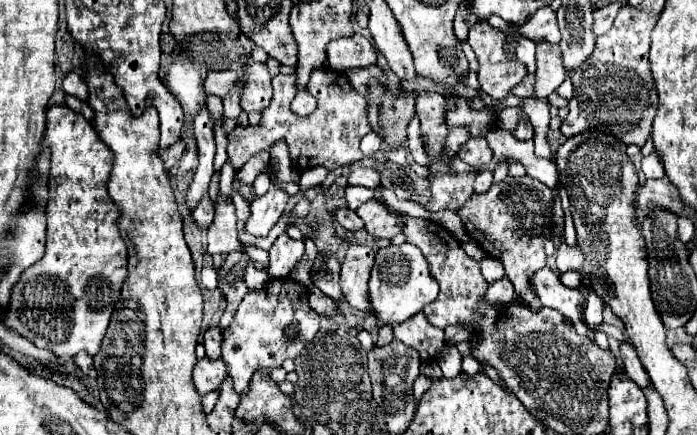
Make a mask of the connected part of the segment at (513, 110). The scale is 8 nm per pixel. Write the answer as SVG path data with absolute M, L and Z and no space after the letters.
M508 107L503 109L497 118L499 127L505 129L505 131L509 131L509 133L513 133L515 127L517 127L517 123L519 123L519 119L521 119L521 113L523 113L521 107Z

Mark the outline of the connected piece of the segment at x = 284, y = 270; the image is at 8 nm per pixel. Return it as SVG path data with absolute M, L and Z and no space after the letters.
M281 233L269 250L271 263L267 267L267 273L271 279L285 279L291 269L295 267L295 261L303 257L305 241L303 239L291 239L287 233Z

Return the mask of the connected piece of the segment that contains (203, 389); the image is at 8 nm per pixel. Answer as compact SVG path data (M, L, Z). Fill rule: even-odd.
M199 359L193 369L193 383L197 387L197 393L203 397L209 391L213 391L223 379L227 377L225 373L225 363L223 359L211 361L211 359Z

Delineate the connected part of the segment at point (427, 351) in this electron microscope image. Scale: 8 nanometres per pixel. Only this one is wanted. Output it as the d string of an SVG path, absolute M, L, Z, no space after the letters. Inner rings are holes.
M423 313L413 315L413 319L409 319L405 323L399 323L397 327L393 327L393 331L395 331L397 341L419 351L421 361L435 359L435 355L445 347L443 329L433 327L425 319Z

